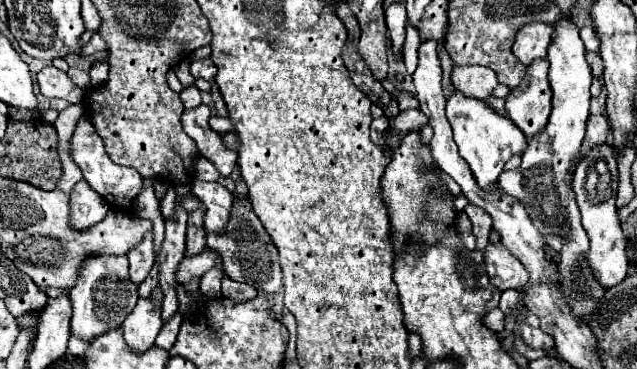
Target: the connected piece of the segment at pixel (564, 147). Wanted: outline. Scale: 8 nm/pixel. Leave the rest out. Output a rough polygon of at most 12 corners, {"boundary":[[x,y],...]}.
{"boundary":[[578,27],[548,51],[552,113],[500,173],[556,251],[558,289],[588,319],[606,289],[572,189],[592,73]]}

